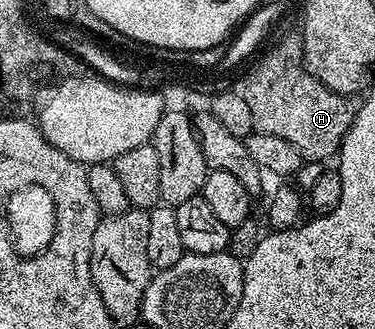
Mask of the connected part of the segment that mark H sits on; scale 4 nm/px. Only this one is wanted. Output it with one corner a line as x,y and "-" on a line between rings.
300,41
281,42
274,50
269,50
261,58
261,63
245,78
243,93
247,105
251,107
251,120
254,131
267,136
279,136
287,140
299,153
302,159
311,162
324,163
333,154
341,149
341,142
347,136
347,132
353,123
355,106
346,95
336,94
328,90
319,79
305,66
305,60
301,53

